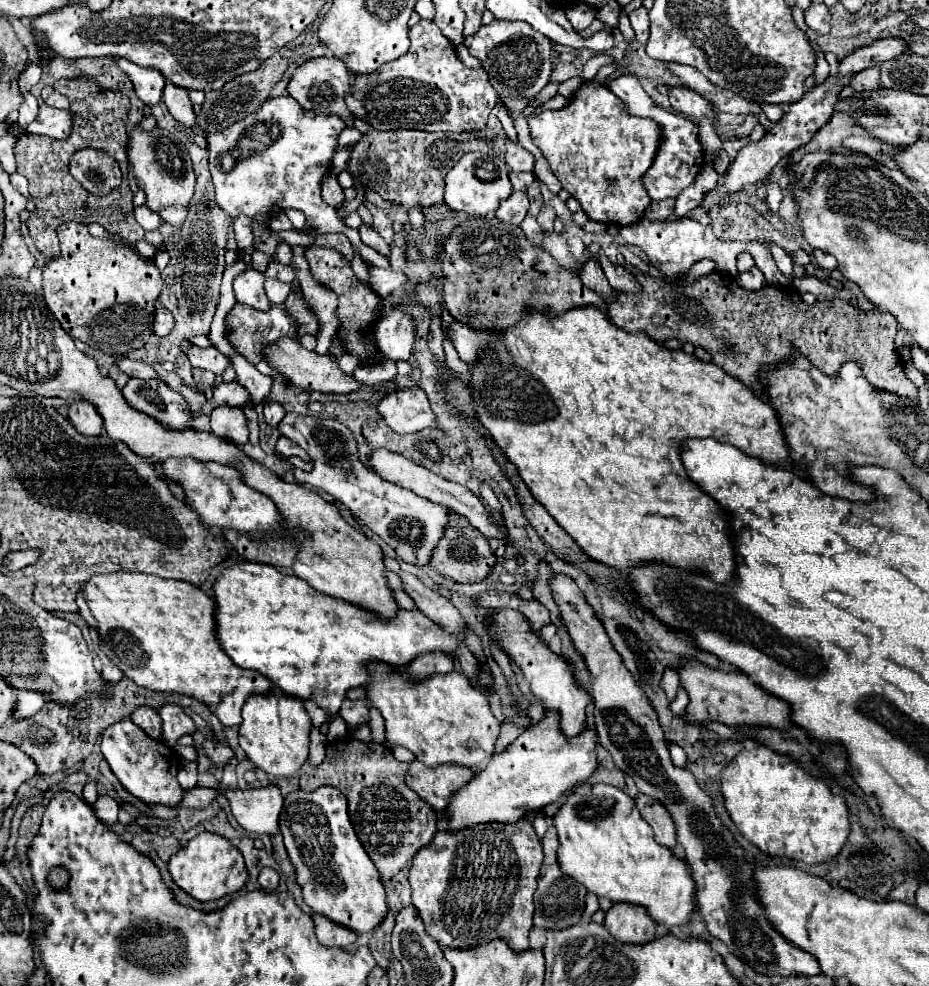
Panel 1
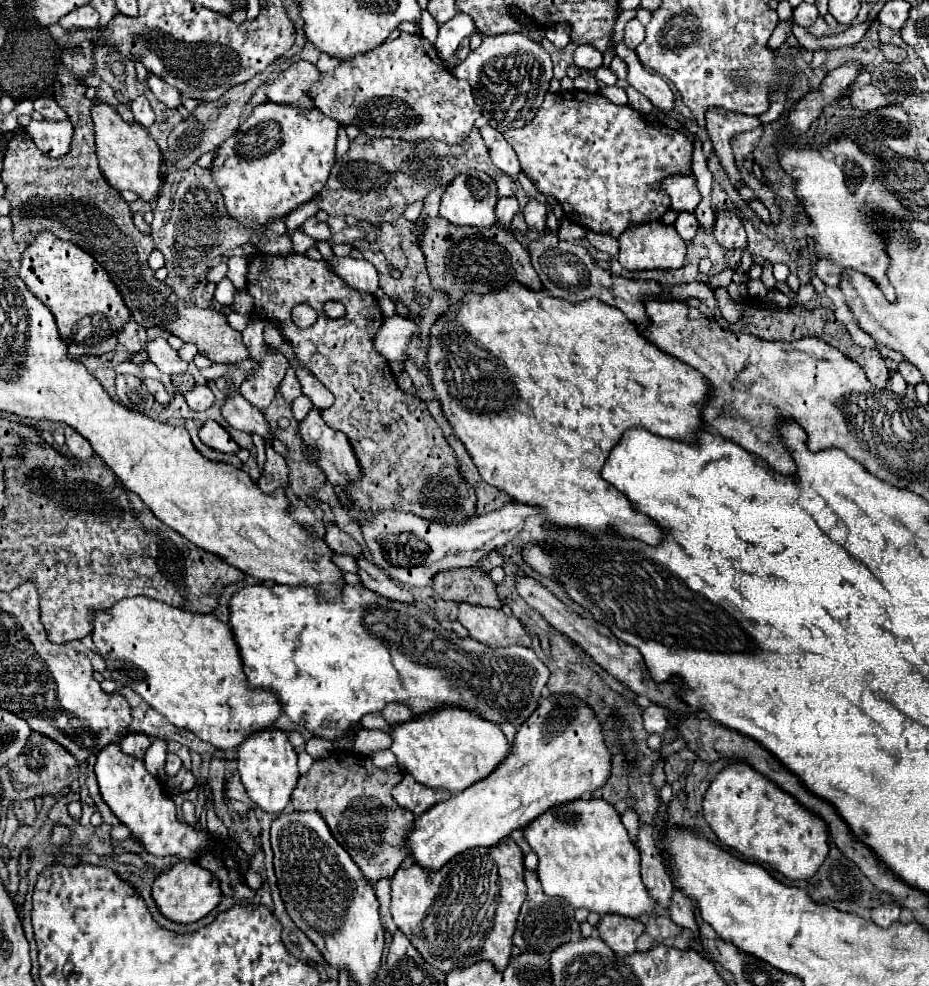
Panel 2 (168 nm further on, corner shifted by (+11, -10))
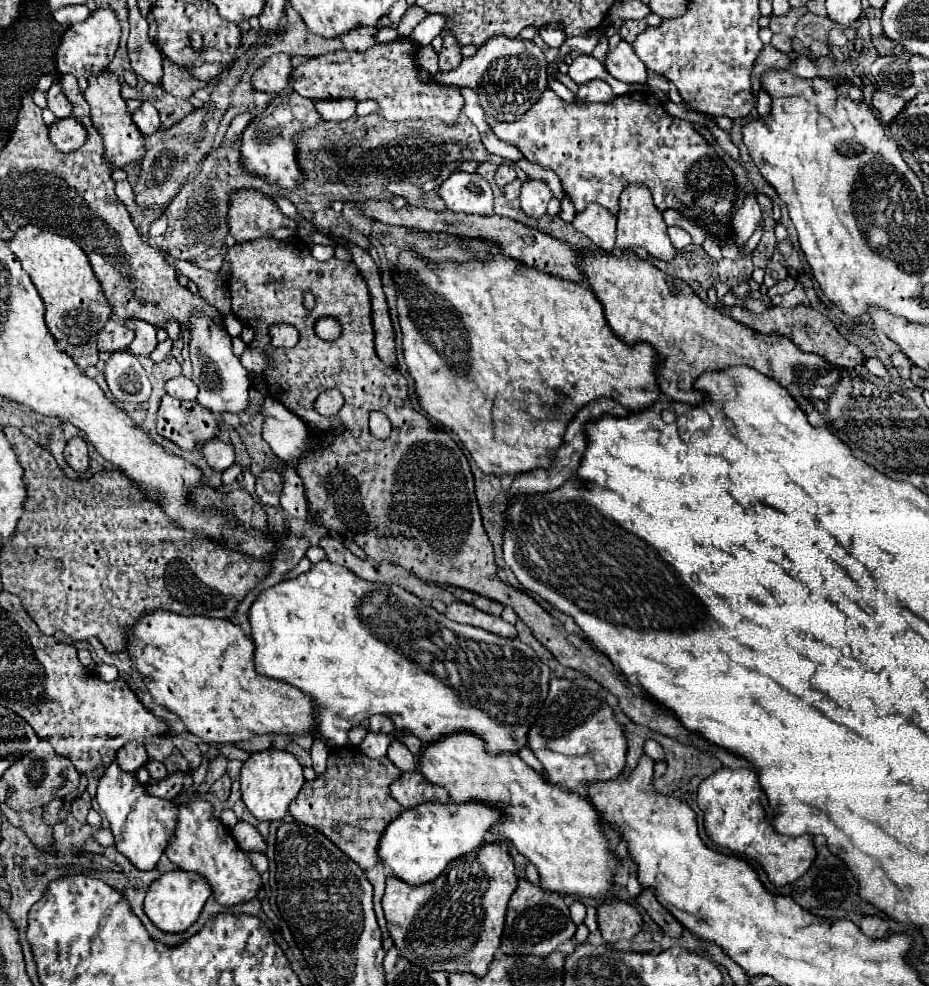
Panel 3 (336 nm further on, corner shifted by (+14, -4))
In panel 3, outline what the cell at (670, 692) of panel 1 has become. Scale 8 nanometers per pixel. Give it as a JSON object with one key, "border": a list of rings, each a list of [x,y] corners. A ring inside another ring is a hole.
{"border":[[[648,740],[648,742],[646,742],[646,746],[644,746],[644,754],[646,754],[646,756],[650,756],[654,762],[660,762],[660,760],[664,760],[662,746],[660,746],[658,742],[654,742],[654,740]]]}

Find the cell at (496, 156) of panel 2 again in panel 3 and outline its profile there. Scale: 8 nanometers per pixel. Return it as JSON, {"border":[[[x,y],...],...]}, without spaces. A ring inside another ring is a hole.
{"border":[[[462,86],[462,96],[464,96],[464,114],[478,126],[478,130],[484,134],[488,130],[488,124],[484,120],[484,110],[480,108],[480,102],[478,102],[478,94],[472,90],[472,88],[466,88]]]}

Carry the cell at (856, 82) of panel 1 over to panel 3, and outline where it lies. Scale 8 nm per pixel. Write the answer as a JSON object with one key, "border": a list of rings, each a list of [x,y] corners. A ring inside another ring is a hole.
{"border":[[[874,92],[874,100],[872,100],[876,112],[880,114],[880,118],[884,120],[884,124],[892,124],[892,120],[906,108],[906,100],[900,96],[892,96],[888,92]]]}

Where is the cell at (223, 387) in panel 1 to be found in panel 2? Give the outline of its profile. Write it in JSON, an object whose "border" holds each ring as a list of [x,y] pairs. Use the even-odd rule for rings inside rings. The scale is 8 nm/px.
{"border":[[[195,386],[185,392],[185,400],[193,410],[209,410],[215,404],[215,394],[207,386]]]}

